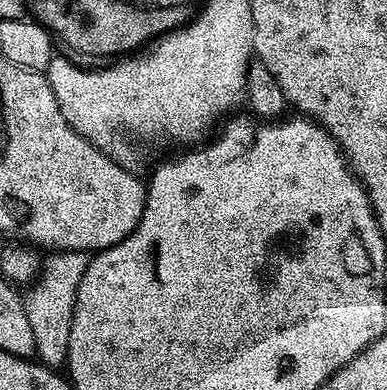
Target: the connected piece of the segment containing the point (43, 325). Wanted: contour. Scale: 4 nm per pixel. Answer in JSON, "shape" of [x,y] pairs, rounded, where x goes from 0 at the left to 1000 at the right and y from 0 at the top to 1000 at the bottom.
{"shape":[[[152,641],[124,659],[103,703],[67,741],[78,744],[62,746],[59,767],[72,828],[80,831],[93,926],[129,949],[155,951],[178,923],[194,759],[204,749],[204,718],[214,718],[214,697],[225,697],[233,654],[217,641]]]}

